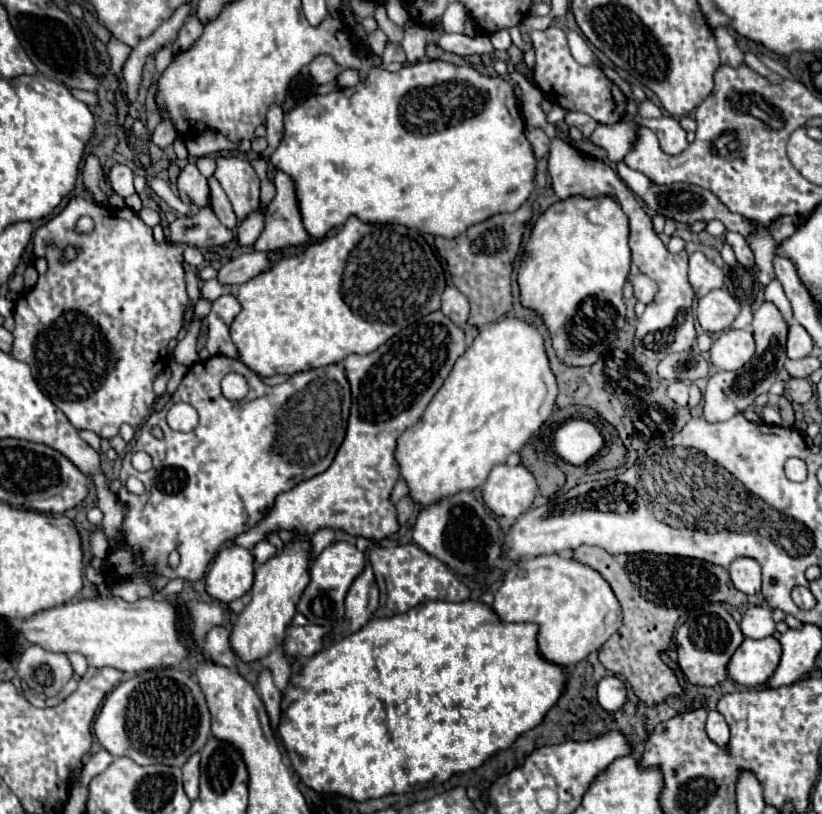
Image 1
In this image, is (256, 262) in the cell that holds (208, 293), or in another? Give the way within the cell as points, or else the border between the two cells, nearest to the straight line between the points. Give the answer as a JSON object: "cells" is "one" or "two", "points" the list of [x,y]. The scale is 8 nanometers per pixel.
{"cells":"two","points":[[216,278],[222,285],[229,285],[234,289]]}

